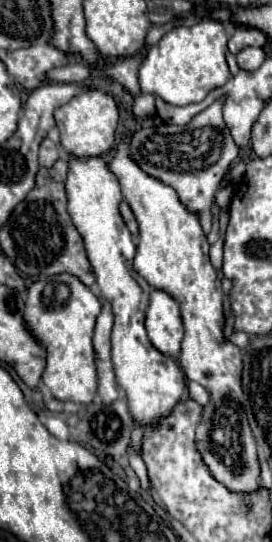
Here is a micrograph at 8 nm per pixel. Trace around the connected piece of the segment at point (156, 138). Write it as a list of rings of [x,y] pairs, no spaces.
[[[224,98],[196,114],[186,126],[148,126],[132,136],[132,158],[146,174],[172,186],[188,210],[200,214],[204,234],[210,232],[214,194],[230,170],[230,164],[238,156],[238,146],[234,144],[222,118],[222,102]]]

